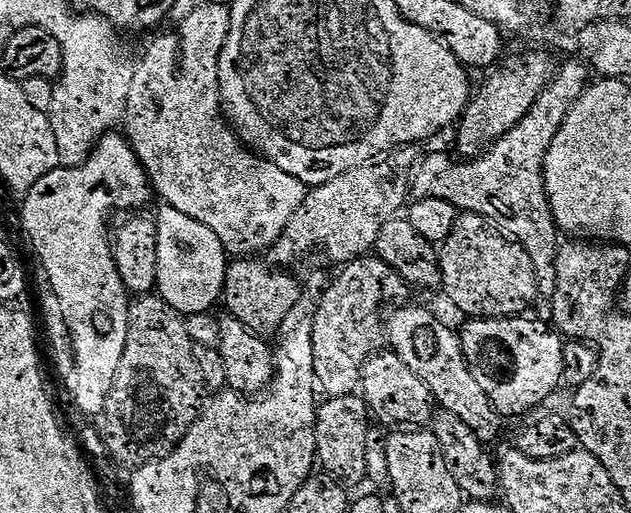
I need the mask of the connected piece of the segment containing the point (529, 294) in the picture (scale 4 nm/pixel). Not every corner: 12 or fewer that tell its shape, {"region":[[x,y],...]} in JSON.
{"region":[[460,216],[442,288],[479,319],[526,314],[534,261],[490,217]]}

